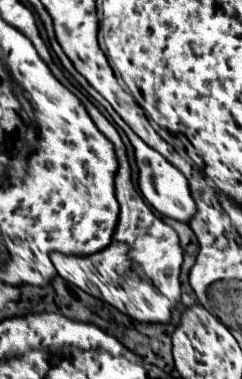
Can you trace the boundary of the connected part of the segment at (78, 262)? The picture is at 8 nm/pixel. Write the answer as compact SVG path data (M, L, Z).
M57 76L57 78L73 94L79 96L79 100L89 110L97 128L115 144L115 154L119 160L119 172L115 176L115 190L117 190L121 214L119 214L119 224L117 224L115 236L113 236L115 240L105 250L101 250L93 256L51 254L51 262L63 280L71 282L73 286L81 288L87 294L111 304L113 308L127 314L129 318L133 318L137 322L167 324L171 320L171 310L179 302L179 296L181 296L179 272L181 272L181 262L183 262L183 250L179 246L179 236L171 226L167 226L161 218L157 218L151 212L151 208L145 204L145 200L133 188L125 144L123 144L121 136L117 134L117 130L111 126L111 122L65 76Z

